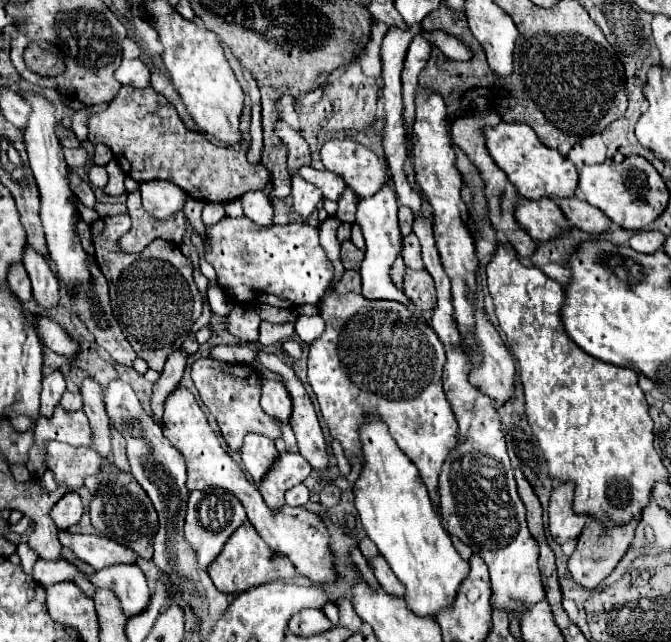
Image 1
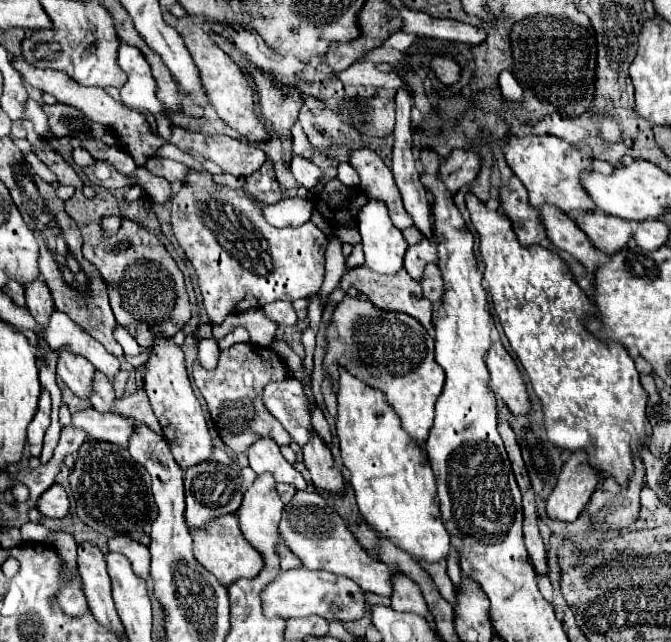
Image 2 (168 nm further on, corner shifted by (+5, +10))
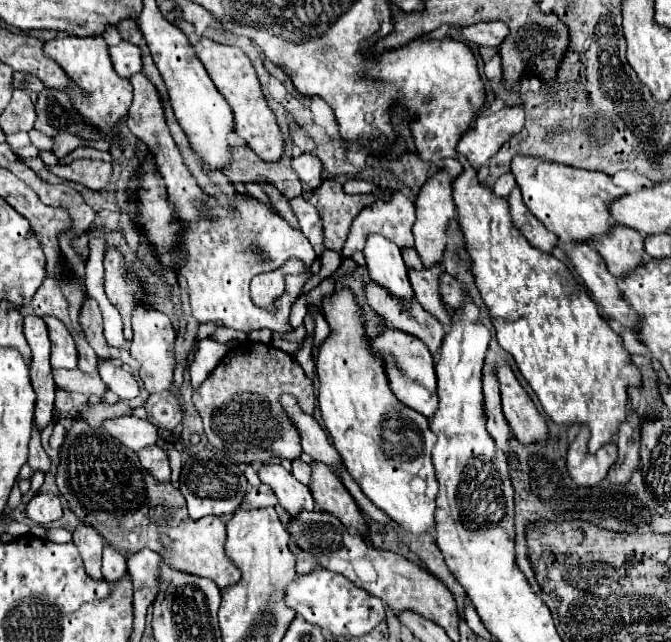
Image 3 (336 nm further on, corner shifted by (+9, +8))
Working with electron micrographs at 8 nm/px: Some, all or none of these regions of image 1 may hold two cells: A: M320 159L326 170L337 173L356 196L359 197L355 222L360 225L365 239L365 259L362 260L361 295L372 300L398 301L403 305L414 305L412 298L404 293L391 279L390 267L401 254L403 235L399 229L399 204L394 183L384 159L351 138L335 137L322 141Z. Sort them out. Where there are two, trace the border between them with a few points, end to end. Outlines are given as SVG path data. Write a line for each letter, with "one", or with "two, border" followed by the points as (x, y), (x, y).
A: two, border (388, 175), (377, 191), (359, 198)

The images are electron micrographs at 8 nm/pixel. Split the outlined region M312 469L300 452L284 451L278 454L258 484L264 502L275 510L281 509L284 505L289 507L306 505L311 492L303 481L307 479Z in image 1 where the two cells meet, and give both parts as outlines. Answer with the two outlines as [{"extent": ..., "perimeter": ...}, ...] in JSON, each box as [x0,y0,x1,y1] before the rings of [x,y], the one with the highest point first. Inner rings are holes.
[{"extent":[258,451,312,509],"perimeter":[[[284,451],[278,454],[258,484],[264,502],[272,509],[281,509],[285,505],[286,491],[303,483],[312,469],[300,452]]]},{"extent":[285,483,311,507],"perimeter":[[[300,483],[285,493],[285,505],[289,507],[302,507],[308,503],[311,492],[306,484]]]}]

